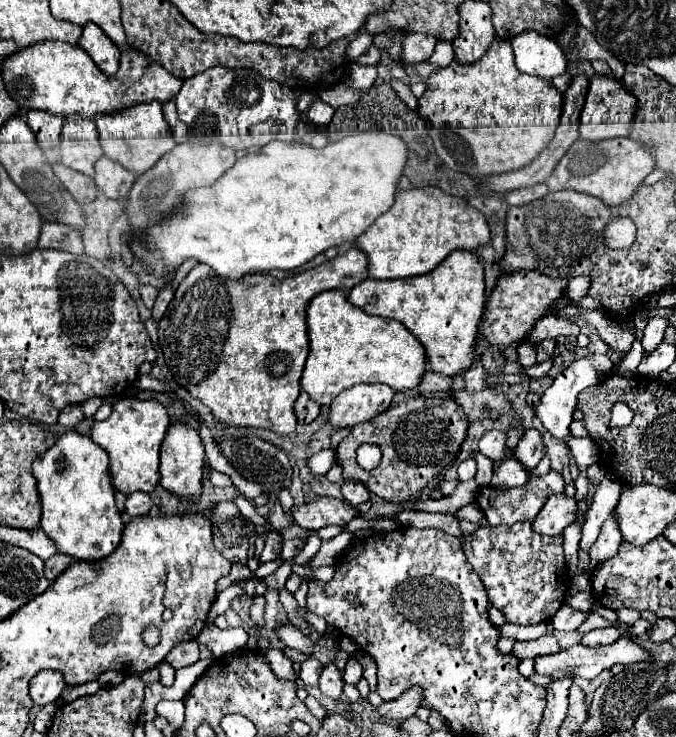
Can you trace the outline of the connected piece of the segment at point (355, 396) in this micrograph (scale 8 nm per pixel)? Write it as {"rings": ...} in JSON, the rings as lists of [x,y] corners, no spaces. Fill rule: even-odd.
{"rings":[[[383,384],[353,386],[351,390],[345,390],[343,394],[339,394],[339,398],[335,398],[327,422],[333,426],[333,430],[353,428],[357,424],[369,422],[371,418],[387,410],[393,396],[395,390]]]}

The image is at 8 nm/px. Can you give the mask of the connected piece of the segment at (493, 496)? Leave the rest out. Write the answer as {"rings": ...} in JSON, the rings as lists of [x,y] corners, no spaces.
{"rings":[[[549,470],[545,476],[537,476],[537,478],[531,476],[527,480],[527,484],[521,488],[509,488],[509,490],[497,490],[497,488],[489,488],[489,486],[479,488],[475,500],[491,526],[497,526],[497,524],[513,526],[515,522],[531,522],[543,508],[545,500],[555,492],[563,492],[563,488],[565,488],[563,476],[555,470]]]}

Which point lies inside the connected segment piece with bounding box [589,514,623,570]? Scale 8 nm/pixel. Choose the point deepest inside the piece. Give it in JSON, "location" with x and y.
{"location":[608,541]}

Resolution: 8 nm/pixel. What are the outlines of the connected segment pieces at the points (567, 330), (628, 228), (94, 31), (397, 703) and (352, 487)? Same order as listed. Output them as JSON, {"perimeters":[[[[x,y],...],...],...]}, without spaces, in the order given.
{"perimeters":[[[[547,314],[547,318],[541,318],[535,324],[535,330],[527,336],[527,344],[539,344],[545,338],[557,338],[557,336],[579,336],[579,326],[571,320],[563,320],[557,314]]],[[[615,218],[605,226],[605,244],[609,248],[627,248],[635,242],[635,224],[629,218]]],[[[87,22],[83,26],[83,36],[79,38],[79,46],[93,58],[97,68],[103,70],[107,76],[117,72],[121,50],[105,36],[105,32],[97,24]]],[[[415,686],[415,688],[407,690],[401,698],[391,700],[391,702],[383,702],[377,708],[377,712],[383,720],[405,720],[415,714],[419,704],[421,704],[421,688]]],[[[345,480],[343,484],[341,484],[341,492],[343,492],[343,498],[351,504],[351,506],[359,506],[359,504],[363,504],[363,502],[367,502],[371,496],[369,496],[369,490],[363,486],[363,484],[359,484],[359,482],[355,482],[355,480]]]]}

